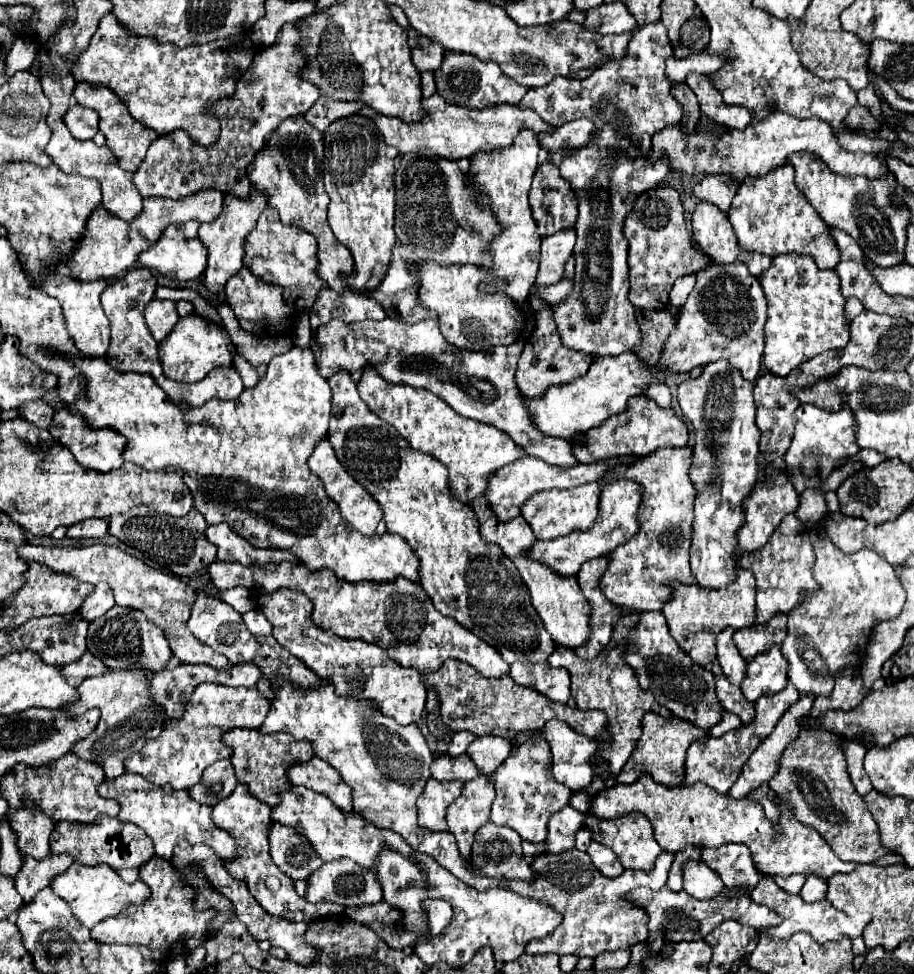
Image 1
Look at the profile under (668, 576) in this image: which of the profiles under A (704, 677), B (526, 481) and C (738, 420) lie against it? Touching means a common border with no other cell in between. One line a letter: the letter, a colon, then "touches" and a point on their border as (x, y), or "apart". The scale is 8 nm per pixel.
A: touches (649, 610)
B: touches (613, 466)
C: touches (693, 514)

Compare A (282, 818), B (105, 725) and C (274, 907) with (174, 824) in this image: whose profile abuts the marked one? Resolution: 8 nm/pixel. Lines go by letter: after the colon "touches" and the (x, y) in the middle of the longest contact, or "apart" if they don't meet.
A: apart
B: touches (116, 777)
C: touches (225, 831)

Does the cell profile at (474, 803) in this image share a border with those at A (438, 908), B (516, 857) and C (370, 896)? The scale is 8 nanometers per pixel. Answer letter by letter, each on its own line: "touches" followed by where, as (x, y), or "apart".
A: apart
B: touches (473, 839)
C: apart

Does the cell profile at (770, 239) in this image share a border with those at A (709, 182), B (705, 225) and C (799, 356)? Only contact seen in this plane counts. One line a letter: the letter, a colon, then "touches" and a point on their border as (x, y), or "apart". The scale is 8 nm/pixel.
A: touches (733, 198)
B: touches (737, 241)
C: touches (807, 255)

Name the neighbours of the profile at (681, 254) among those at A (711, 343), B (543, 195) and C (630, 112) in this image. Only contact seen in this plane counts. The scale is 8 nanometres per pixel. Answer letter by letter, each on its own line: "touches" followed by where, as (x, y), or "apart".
A: touches (703, 268)
B: apart
C: touches (628, 245)

